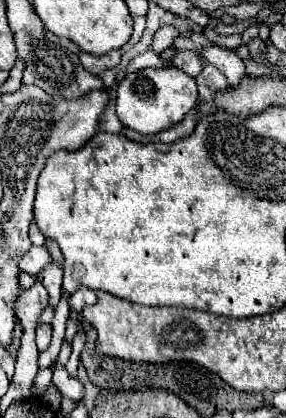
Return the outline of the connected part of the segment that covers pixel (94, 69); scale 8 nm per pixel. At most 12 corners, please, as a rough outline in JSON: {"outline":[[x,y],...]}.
{"outline":[[121,50],[103,56],[81,52],[79,60],[91,74],[121,62]]}

